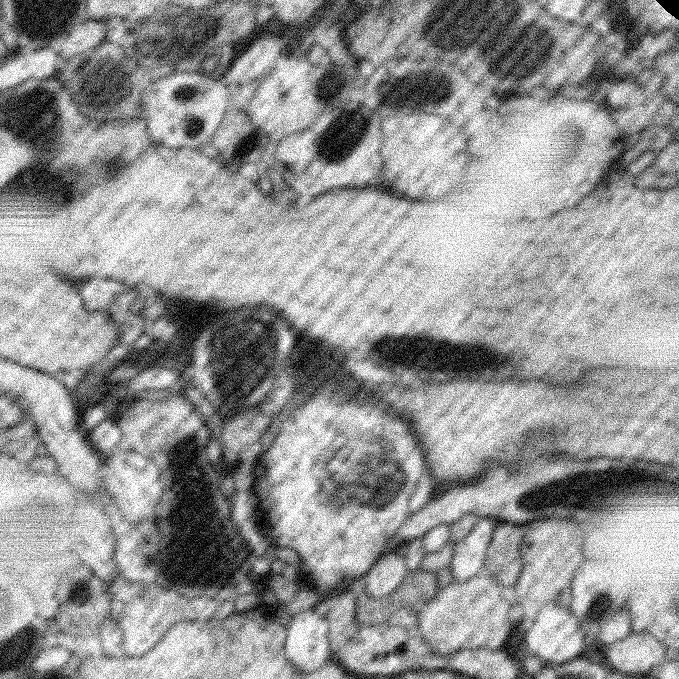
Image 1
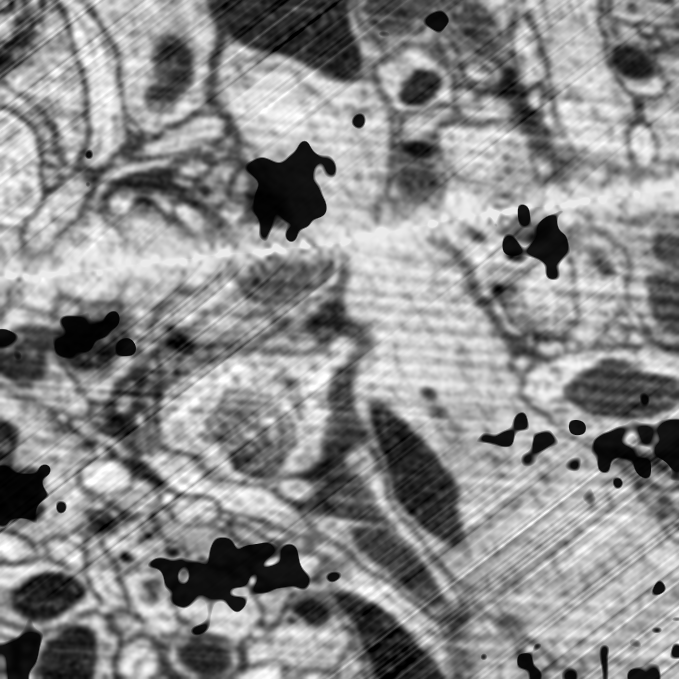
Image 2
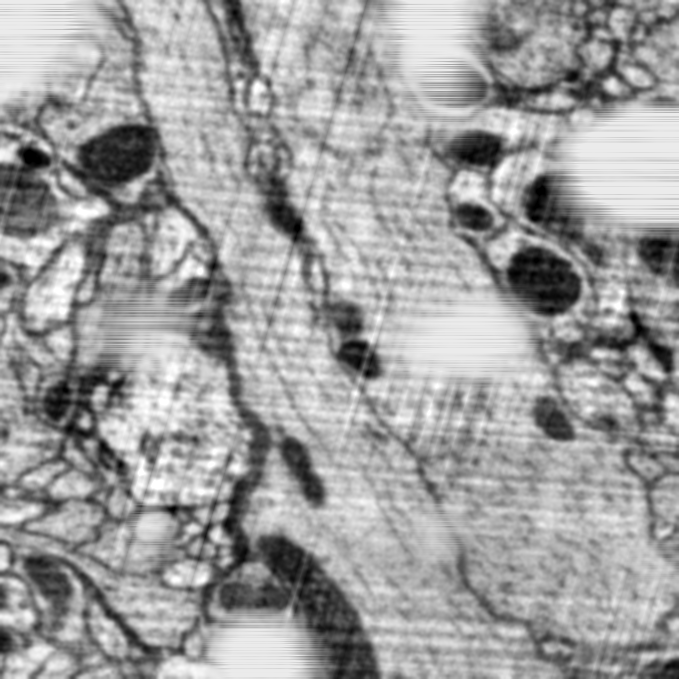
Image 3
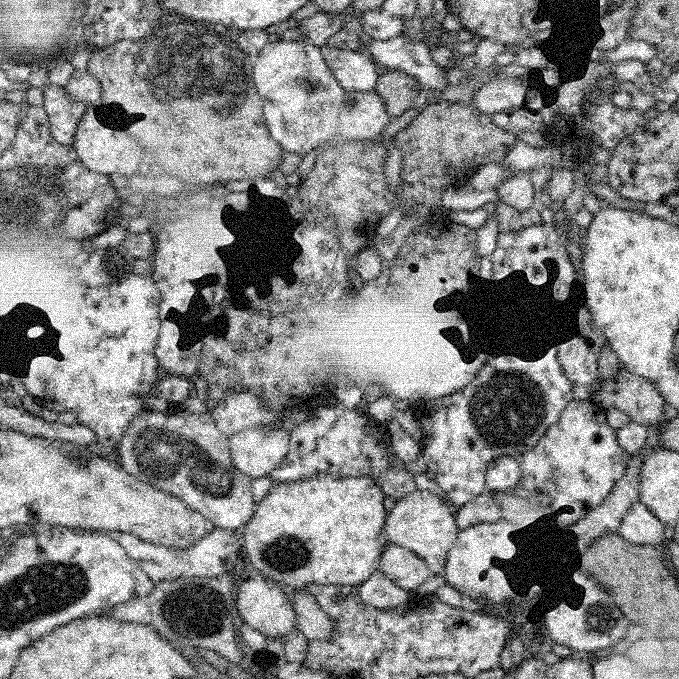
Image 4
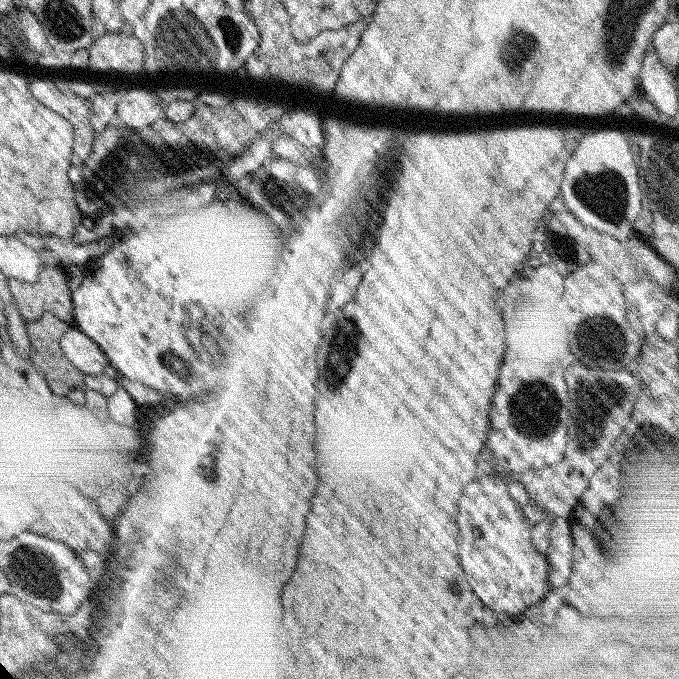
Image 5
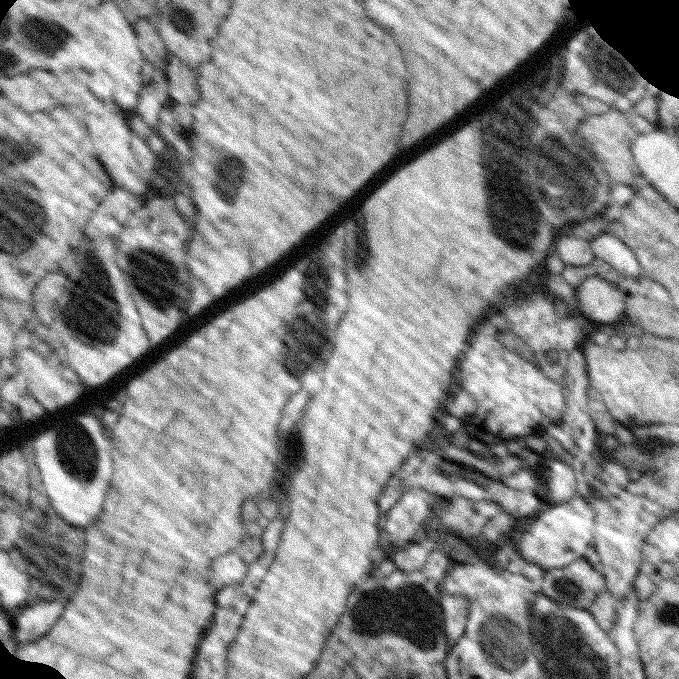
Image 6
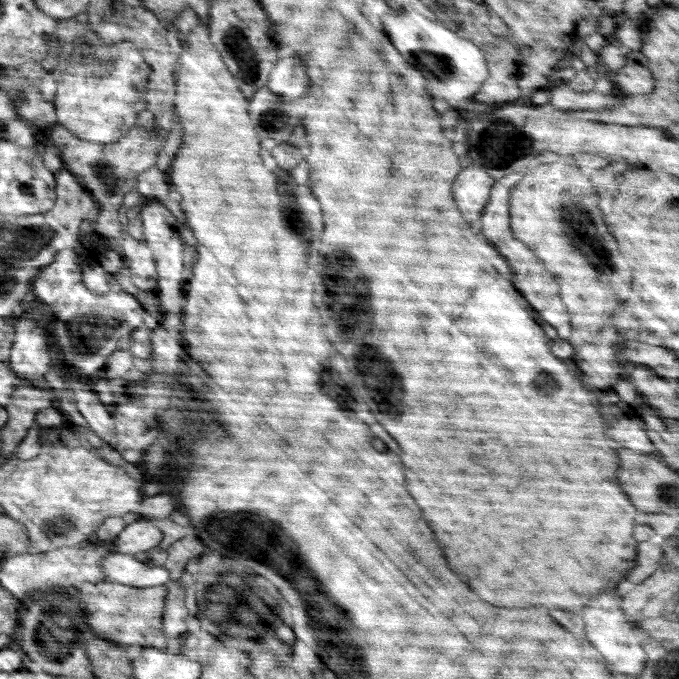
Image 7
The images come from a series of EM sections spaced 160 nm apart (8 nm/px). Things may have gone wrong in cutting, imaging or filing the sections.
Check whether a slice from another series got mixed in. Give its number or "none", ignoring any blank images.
4

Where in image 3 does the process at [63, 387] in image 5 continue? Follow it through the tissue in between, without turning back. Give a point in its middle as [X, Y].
[116, 547]

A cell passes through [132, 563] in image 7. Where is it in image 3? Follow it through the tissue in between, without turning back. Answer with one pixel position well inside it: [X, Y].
[190, 573]

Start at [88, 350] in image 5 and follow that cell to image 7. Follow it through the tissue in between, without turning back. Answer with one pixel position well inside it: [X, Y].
[145, 534]

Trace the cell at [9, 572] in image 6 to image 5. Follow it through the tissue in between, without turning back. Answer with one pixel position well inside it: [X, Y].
[660, 87]

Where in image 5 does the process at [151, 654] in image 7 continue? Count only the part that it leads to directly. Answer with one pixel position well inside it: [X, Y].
[5, 514]

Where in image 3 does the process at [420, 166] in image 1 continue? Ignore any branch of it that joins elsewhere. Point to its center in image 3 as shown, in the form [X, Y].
[542, 280]

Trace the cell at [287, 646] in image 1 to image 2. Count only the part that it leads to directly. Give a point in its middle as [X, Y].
[106, 477]

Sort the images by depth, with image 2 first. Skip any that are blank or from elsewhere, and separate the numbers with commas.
2, 1, 5, 3, 6, 7

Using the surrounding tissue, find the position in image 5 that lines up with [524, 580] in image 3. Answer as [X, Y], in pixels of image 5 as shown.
[318, 625]

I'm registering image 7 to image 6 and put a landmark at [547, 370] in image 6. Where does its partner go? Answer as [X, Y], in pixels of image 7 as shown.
[147, 441]

